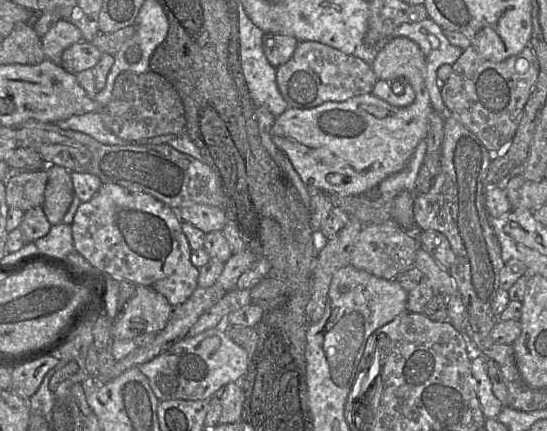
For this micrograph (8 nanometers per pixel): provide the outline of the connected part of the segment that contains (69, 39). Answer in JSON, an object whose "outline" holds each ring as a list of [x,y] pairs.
{"outline":[[[60,19],[42,37],[42,49],[46,59],[60,64],[64,50],[82,40],[82,33],[75,25]]]}

